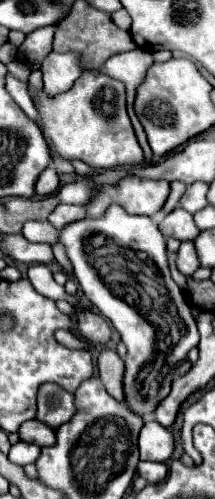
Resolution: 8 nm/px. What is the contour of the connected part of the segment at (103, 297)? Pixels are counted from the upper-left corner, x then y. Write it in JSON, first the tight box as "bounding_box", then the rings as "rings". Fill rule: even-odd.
{"bounding_box":[22,205,198,417],"rings":[[[110,205],[102,217],[80,219],[80,221],[68,223],[62,229],[56,229],[48,221],[28,221],[24,223],[22,235],[32,243],[48,243],[48,245],[62,243],[64,245],[66,255],[72,263],[74,277],[80,283],[84,295],[100,311],[100,315],[112,323],[112,327],[120,333],[120,339],[128,349],[126,373],[124,373],[126,405],[134,413],[140,413],[142,417],[150,417],[156,405],[170,393],[174,367],[186,359],[192,347],[198,345],[196,321],[190,315],[186,297],[180,293],[178,285],[170,277],[170,269],[166,261],[166,239],[162,237],[156,221],[144,215],[128,215],[120,205]],[[156,303],[168,305],[168,309],[158,311]]]}

